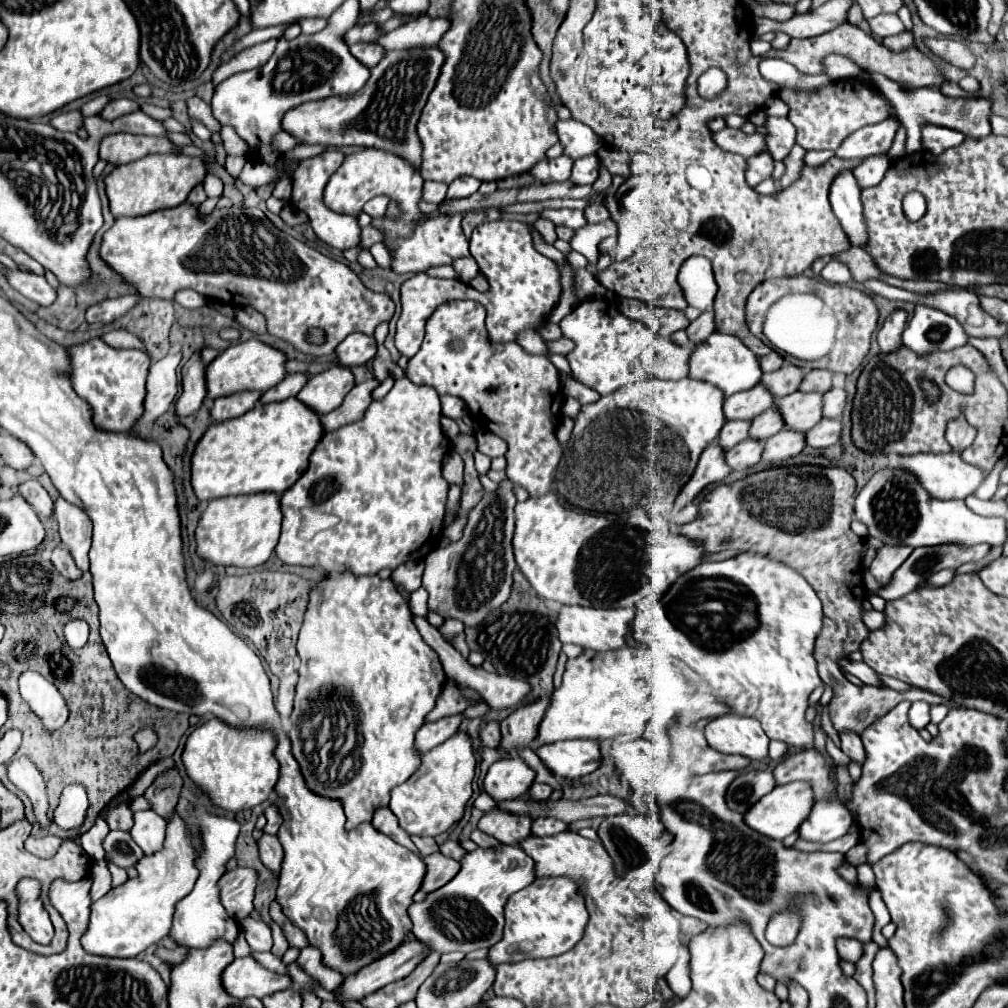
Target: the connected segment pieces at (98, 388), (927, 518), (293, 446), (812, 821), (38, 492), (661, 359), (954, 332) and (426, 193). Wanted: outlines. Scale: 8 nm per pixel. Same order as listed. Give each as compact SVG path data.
M91 339L83 345L69 347L73 365L73 387L81 399L93 407L97 427L109 431L131 431L145 413L143 397L151 359L137 349L113 349L103 339Z
M883 469L873 475L873 479L865 485L865 489L855 499L855 519L863 521L869 527L869 535L881 539L885 545L911 545L911 547L935 547L935 545L963 545L973 547L979 543L1003 545L1007 537L1005 521L1001 517L981 517L975 515L965 501L937 501L929 497L929 493L919 485L911 473L903 473L901 469Z
M297 397L281 403L259 403L245 415L213 423L205 431L191 459L191 485L199 501L261 491L281 495L305 473L309 455L323 433L321 417Z
M835 797L821 799L813 805L809 819L799 827L799 835L805 841L827 843L849 833L853 817L849 809Z
M27 481L19 487L19 495L27 497L27 501L33 505L37 515L41 519L51 519L53 517L53 501L49 493L41 487L39 481Z
M657 339L655 343L657 361L653 367L653 375L657 379L683 379L689 375L689 357L691 349L675 345L671 339Z
M925 305L915 307L915 315L903 333L903 343L919 355L951 351L967 345L967 339L969 335L959 325L959 321L955 321L955 317Z
M425 181L425 187L423 187L423 201L441 203L441 201L445 201L445 195L447 195L447 185L445 185L445 183Z

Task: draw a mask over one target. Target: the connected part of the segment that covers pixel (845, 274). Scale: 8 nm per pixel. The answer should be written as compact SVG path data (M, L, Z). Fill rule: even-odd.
M831 261L823 267L821 271L821 277L829 283L849 283L853 277L851 277L851 271L847 269L847 265L843 265L841 261Z

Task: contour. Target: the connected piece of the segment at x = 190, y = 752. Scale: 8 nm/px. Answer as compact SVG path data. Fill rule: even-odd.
M213 717L189 735L183 763L189 777L205 789L215 805L227 811L243 811L267 801L279 779L279 761L273 755L275 745L275 735L263 727L237 729Z

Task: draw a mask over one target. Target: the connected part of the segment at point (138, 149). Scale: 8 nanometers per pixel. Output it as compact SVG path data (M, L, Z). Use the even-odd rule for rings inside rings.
M127 133L105 135L99 143L99 159L113 165L125 165L149 153L173 153L173 143L165 137L127 135Z

